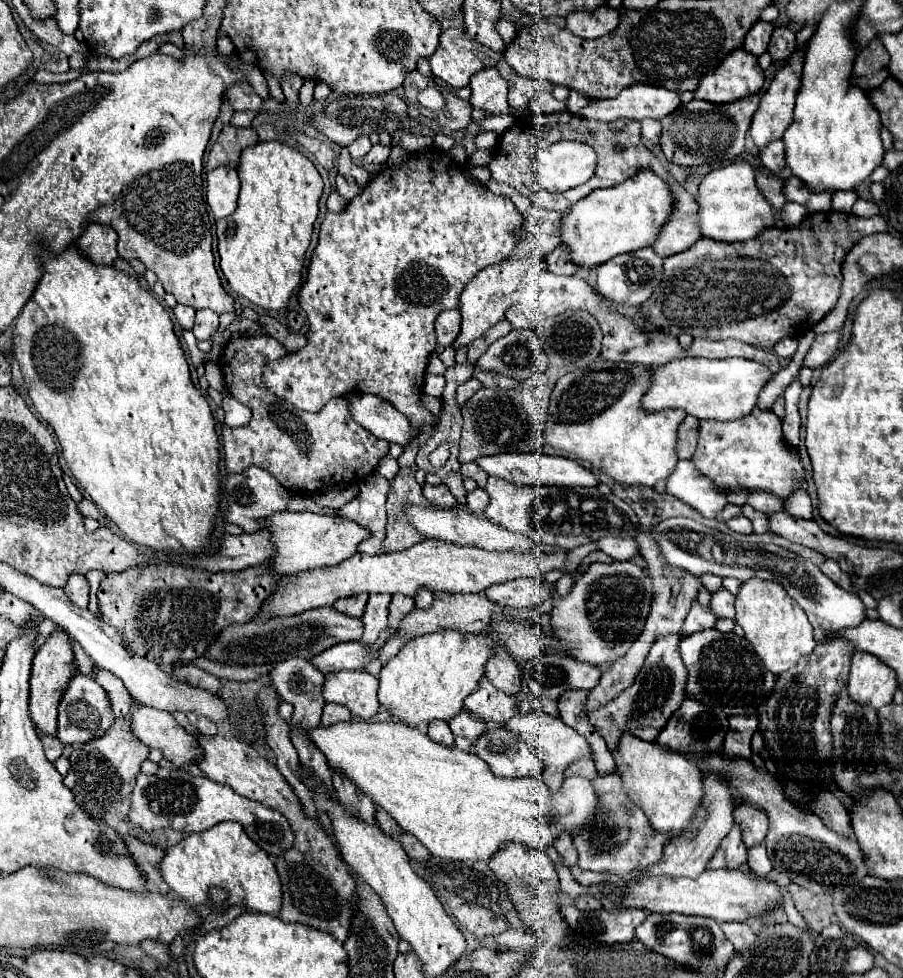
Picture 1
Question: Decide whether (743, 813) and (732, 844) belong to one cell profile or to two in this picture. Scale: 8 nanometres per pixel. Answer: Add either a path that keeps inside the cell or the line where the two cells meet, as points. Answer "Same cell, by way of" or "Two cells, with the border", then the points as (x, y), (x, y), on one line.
Two cells, with the border (735, 825), (740, 826), (742, 840), (744, 841), (744, 844), (747, 847)

